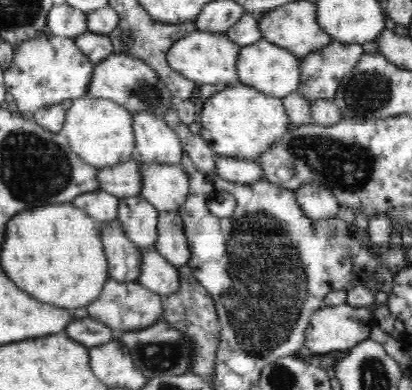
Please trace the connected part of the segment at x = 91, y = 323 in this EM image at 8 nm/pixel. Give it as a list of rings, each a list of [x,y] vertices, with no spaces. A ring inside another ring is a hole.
[[[89,316],[73,320],[73,323],[68,326],[67,336],[88,348],[101,346],[116,337],[116,332],[112,328],[105,326],[101,321],[89,318]]]

